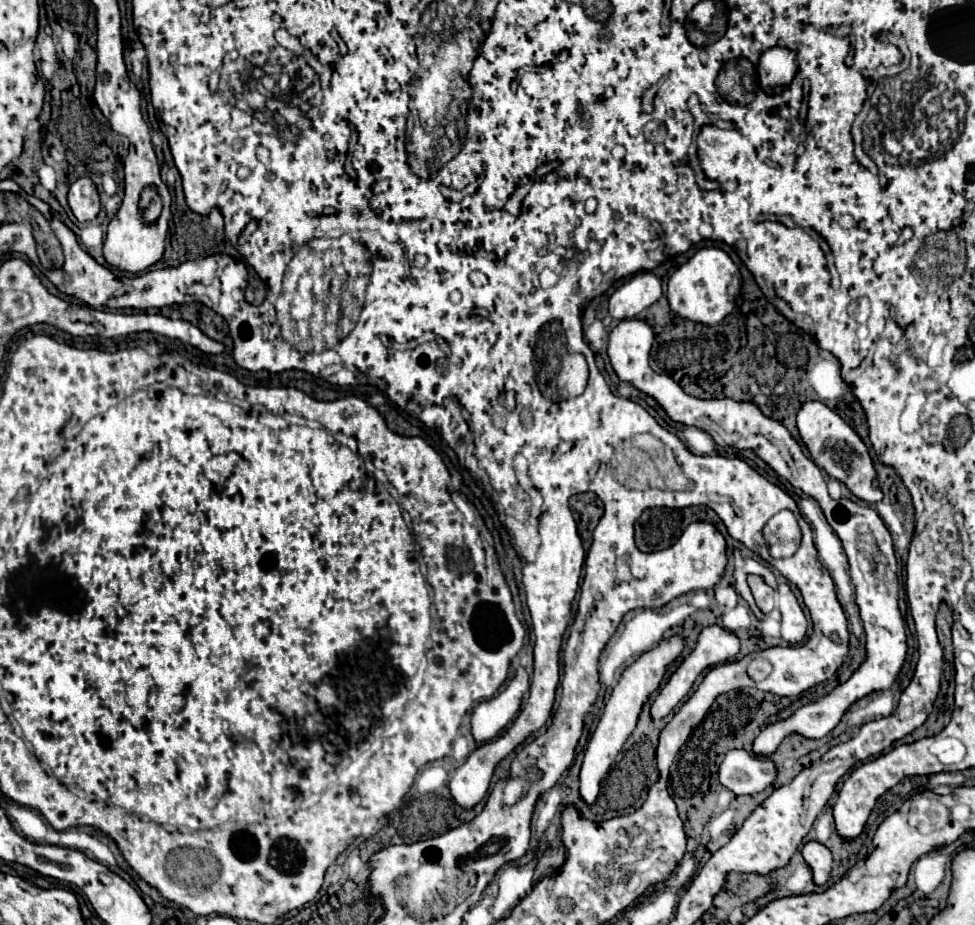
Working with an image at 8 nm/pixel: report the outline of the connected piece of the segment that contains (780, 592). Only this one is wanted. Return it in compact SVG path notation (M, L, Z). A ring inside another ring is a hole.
M781 584L777 588L777 608L781 610L781 638L797 644L805 638L805 630L807 630L807 620L805 614L795 598L795 594L791 592L791 588L787 584Z

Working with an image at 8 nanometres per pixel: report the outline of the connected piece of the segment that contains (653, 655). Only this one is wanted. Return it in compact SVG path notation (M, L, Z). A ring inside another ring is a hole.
M673 636L665 642L661 642L657 648L641 654L623 672L619 684L615 686L615 690L605 706L605 714L601 716L601 722L597 724L597 730L589 740L587 752L584 752L583 766L581 766L581 774L579 774L579 790L581 790L581 796L585 802L595 802L595 798L599 794L599 784L601 784L603 776L609 772L609 766L617 758L625 740L632 734L633 728L637 724L637 716L641 712L641 706L647 702L649 694L659 686L669 664L677 660L677 654L681 652L681 648L683 648L683 640L679 636Z

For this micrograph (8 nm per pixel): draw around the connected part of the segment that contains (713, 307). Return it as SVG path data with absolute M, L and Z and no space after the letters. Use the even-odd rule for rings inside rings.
M701 248L668 279L667 298L671 310L683 318L701 324L719 324L733 310L733 302L727 294L733 274L737 272L735 262L719 248Z

